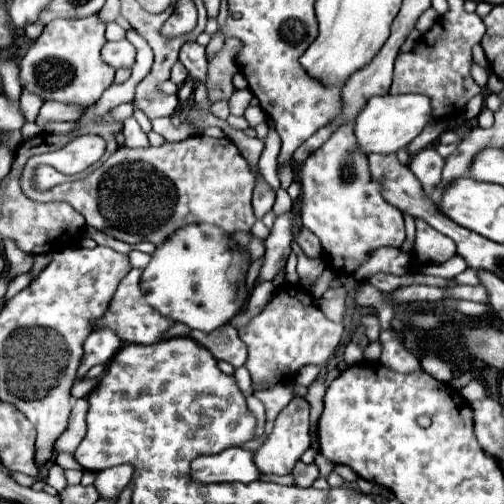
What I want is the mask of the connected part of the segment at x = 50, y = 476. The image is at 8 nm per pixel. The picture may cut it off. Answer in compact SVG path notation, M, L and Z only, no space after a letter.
M53 463L47 471L47 483L51 487L55 487L57 491L63 491L67 487L67 481L65 481L65 473L63 473L63 467L59 467L57 463Z

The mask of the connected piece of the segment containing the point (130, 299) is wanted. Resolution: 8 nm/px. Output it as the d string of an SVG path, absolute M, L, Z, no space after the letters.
M131 269L129 275L119 283L119 287L117 287L113 299L111 299L109 311L105 313L105 317L101 317L101 319L95 323L95 329L111 327L113 331L117 331L117 335L119 335L125 343L151 345L151 343L157 343L157 341L161 339L161 335L169 329L169 321L167 321L167 317L159 315L157 311L153 311L151 307L145 305L143 295L141 295L141 289L139 289L139 279L141 279L141 269Z

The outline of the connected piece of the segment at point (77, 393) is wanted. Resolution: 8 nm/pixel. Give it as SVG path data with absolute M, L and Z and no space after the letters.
M98 378L95 379L82 379L75 381L72 389L71 396L75 399L85 397L89 392L91 392L94 387L98 384Z

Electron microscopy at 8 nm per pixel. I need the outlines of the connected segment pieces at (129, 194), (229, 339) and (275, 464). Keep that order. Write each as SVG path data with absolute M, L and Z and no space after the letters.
M195 135L179 143L163 143L161 147L143 147L143 149L129 149L119 147L101 167L91 171L85 179L55 185L47 191L35 189L35 169L23 169L21 175L21 189L33 201L65 201L75 211L79 211L89 227L95 227L119 241L129 245L151 241L155 245L163 243L173 231L183 225L191 223L209 223L217 225L227 233L235 231L249 231L255 223L253 207L251 207L251 193L257 175L249 169L249 163L243 159L235 143L227 137L213 139L207 135Z
M223 325L211 333L191 331L189 337L205 349L209 349L215 359L223 359L233 367L241 367L247 361L247 345L243 345L243 341L231 325Z
M301 397L291 399L291 403L277 415L275 429L271 437L261 445L261 449L255 453L255 465L263 473L271 475L289 475L295 467L295 463L301 459L301 455L309 449L309 403Z

